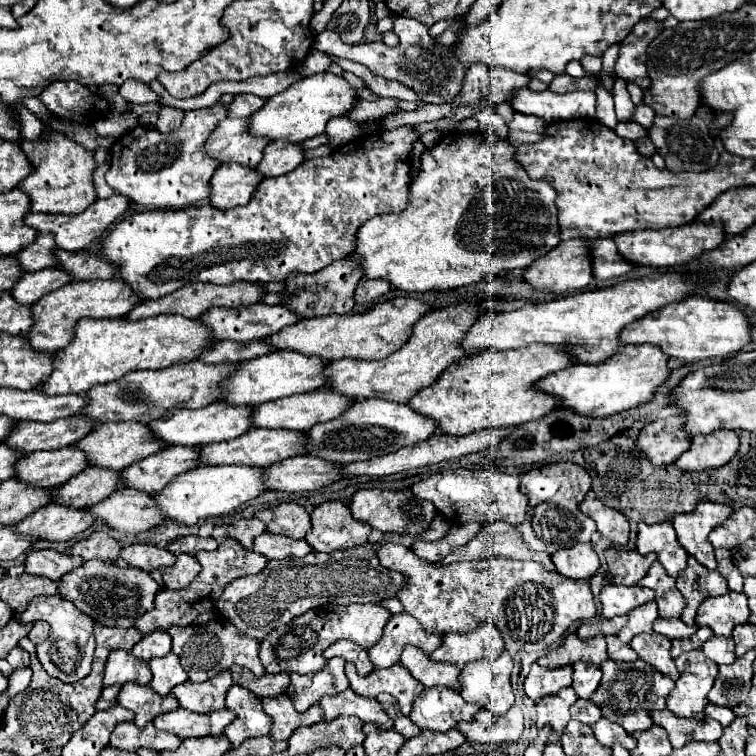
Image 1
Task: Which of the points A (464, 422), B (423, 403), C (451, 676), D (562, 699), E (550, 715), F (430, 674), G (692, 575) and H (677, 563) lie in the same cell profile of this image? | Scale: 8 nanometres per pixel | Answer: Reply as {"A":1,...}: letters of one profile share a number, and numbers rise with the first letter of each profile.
{"A":1,"B":1,"C":2,"D":3,"E":3,"F":2,"G":4,"H":5}

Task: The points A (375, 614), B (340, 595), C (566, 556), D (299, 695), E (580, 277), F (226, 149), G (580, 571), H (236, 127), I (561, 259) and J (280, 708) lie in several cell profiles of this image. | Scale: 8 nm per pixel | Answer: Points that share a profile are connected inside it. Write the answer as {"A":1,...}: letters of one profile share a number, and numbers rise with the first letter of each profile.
{"A":1,"B":2,"C":3,"D":4,"E":5,"F":6,"G":3,"H":6,"I":5,"J":7}

